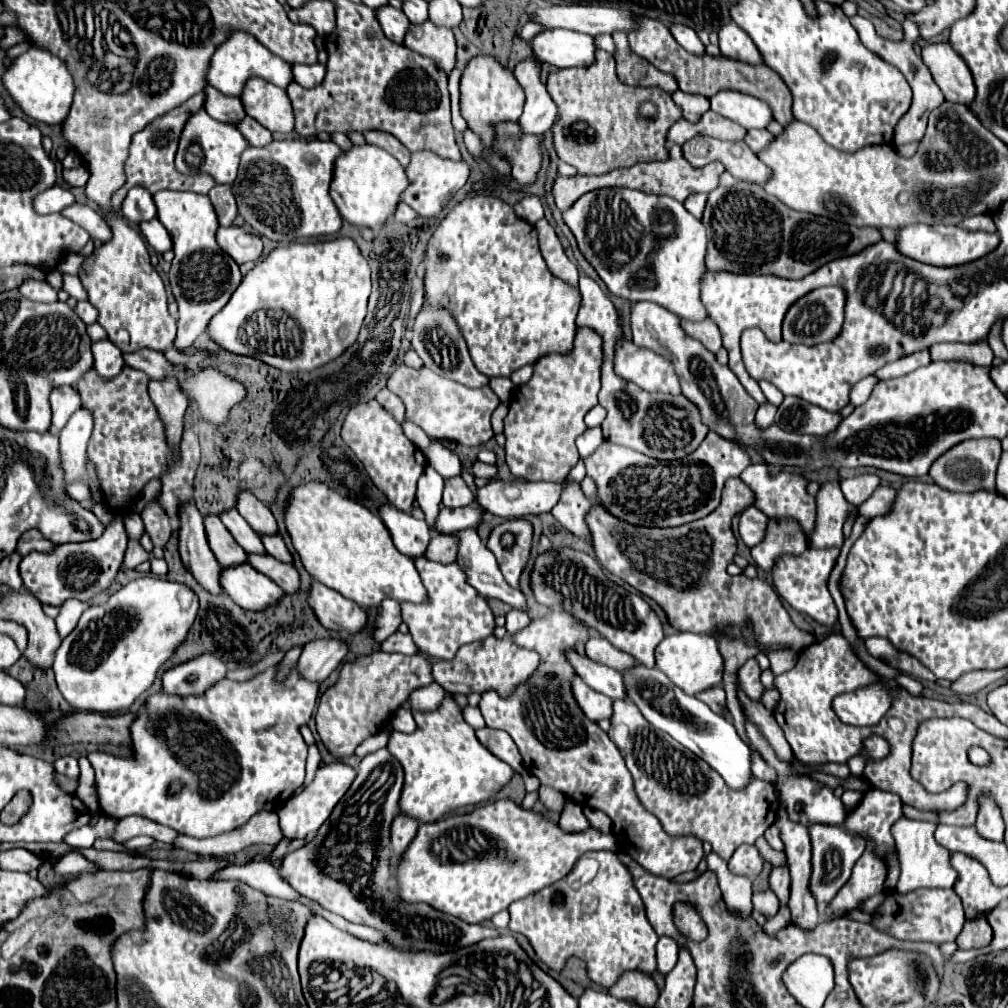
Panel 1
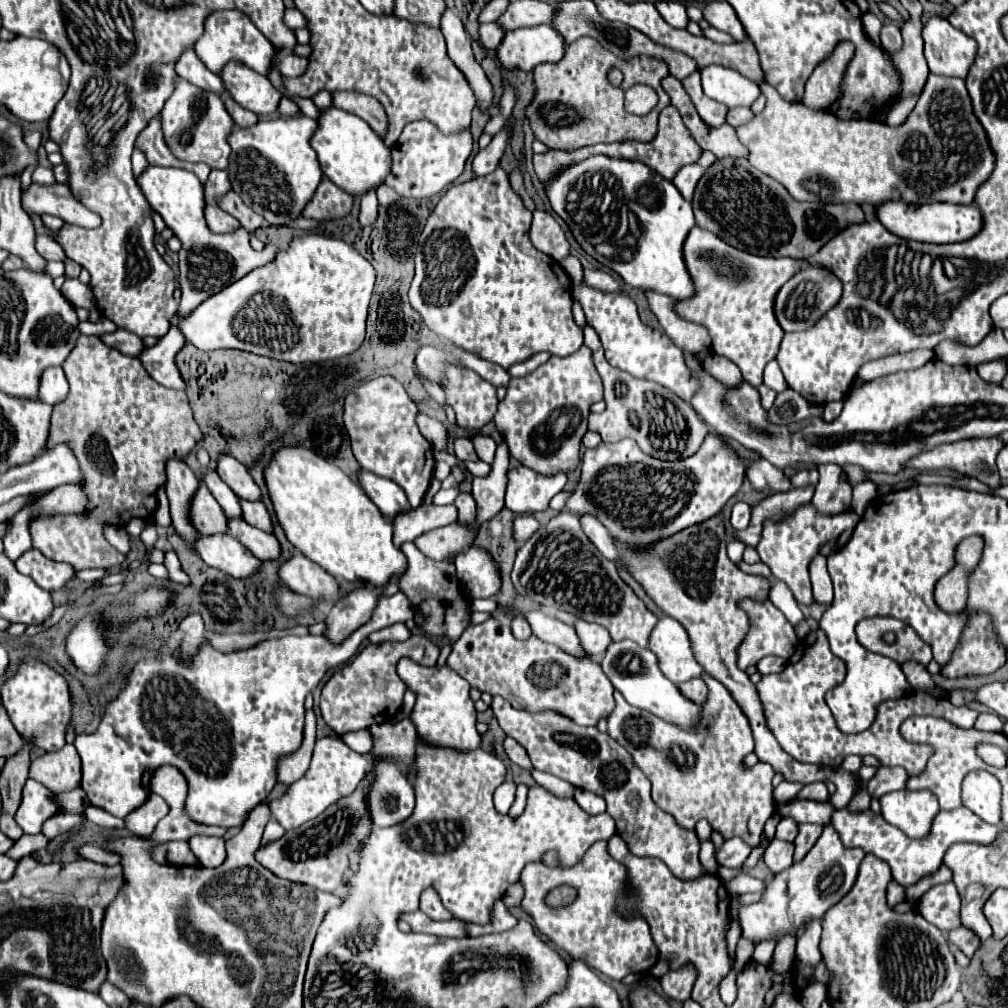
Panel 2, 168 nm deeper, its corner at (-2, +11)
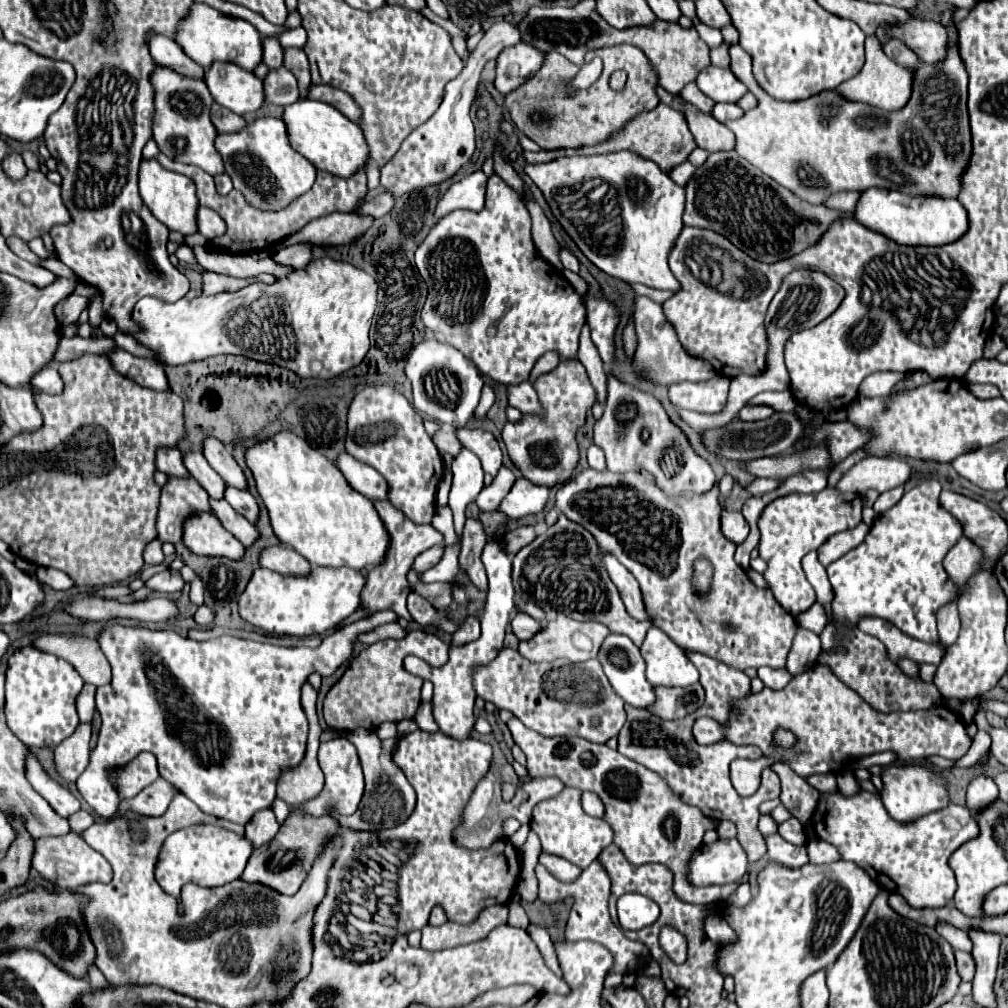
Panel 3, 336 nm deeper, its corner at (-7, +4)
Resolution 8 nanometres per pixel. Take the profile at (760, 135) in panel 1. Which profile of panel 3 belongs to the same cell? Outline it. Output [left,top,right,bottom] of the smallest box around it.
[711,102,743,122]

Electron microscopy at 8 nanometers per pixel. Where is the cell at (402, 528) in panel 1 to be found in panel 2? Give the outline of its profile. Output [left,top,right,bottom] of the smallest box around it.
[360,469,412,521]

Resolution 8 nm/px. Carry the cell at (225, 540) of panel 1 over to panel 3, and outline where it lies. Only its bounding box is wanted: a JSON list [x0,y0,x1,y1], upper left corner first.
[157,476,209,544]

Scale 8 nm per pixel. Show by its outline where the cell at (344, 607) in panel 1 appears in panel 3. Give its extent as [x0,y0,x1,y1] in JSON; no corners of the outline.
[259,544,311,574]

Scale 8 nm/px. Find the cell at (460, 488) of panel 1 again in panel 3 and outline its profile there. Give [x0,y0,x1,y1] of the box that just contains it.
[459,518,487,592]

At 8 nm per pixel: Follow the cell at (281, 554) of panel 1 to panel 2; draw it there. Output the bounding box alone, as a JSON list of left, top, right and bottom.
[242,501,274,533]

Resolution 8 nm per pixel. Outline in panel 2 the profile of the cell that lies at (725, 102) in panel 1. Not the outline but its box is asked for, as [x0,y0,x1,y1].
[702,65,762,107]

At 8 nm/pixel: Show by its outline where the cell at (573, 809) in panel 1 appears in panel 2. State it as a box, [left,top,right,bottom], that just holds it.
[532,769,576,799]

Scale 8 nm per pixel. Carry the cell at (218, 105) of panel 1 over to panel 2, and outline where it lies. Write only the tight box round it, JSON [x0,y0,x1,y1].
[176,49,226,95]

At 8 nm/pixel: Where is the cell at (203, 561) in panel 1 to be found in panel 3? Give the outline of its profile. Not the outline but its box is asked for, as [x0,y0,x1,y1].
[155,446,189,478]

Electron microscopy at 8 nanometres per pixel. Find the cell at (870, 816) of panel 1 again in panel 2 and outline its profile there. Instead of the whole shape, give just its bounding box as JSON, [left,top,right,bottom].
[834,807,1000,885]

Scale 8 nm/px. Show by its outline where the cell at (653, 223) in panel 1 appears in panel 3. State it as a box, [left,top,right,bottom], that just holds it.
[523,150,683,290]

